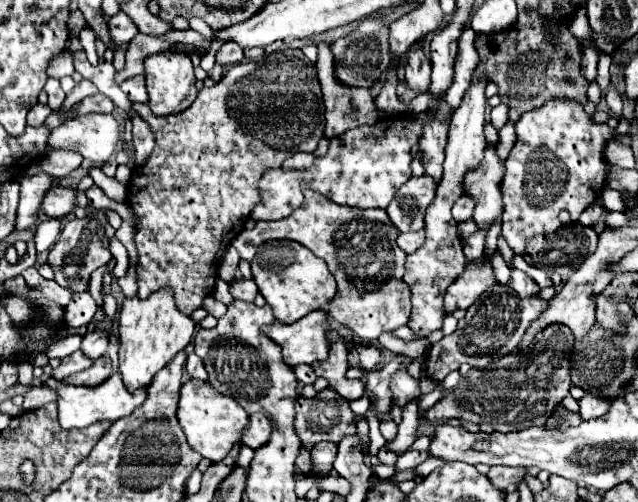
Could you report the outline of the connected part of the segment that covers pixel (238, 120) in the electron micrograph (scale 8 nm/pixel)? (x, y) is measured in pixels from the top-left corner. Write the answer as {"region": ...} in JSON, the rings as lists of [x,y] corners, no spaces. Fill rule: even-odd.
{"region":[[[286,49],[276,55],[268,55],[260,59],[260,69],[254,73],[252,69],[256,69],[256,63],[232,65],[220,83],[204,87],[184,113],[156,117],[148,105],[132,105],[134,111],[150,123],[156,135],[156,149],[144,165],[134,169],[128,191],[128,205],[140,219],[136,227],[136,249],[138,295],[142,299],[152,291],[170,285],[182,313],[190,315],[196,307],[200,307],[202,299],[214,289],[222,253],[244,229],[250,211],[256,207],[256,201],[260,201],[256,181],[260,181],[268,169],[280,167],[294,153],[316,151],[320,139],[324,137],[324,103],[320,101],[322,93],[316,77],[316,65],[308,61],[300,49]],[[232,85],[236,85],[234,97]],[[286,133],[290,133],[292,143],[284,141]]]}

